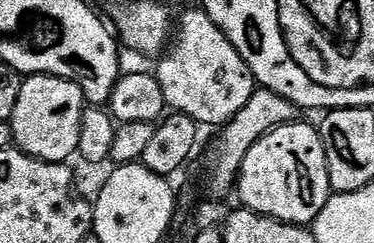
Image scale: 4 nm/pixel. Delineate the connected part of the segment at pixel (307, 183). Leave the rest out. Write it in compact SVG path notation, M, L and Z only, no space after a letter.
M297 121L275 127L262 139L258 139L243 159L238 171L236 193L242 198L241 206L247 211L255 211L257 215L267 215L281 223L313 224L315 217L324 209L332 194L328 161L324 153L322 137L317 126Z

